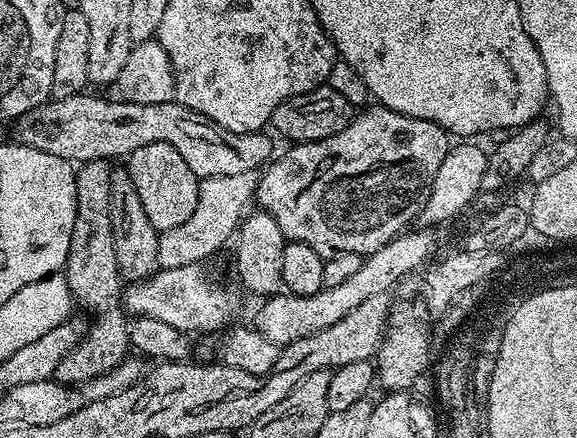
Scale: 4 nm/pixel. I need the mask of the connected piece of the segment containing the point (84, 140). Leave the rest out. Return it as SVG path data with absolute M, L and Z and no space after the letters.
M83 92L72 94L71 97L55 98L41 106L30 107L21 118L24 128L19 132L20 143L74 164L113 160L115 156L123 158L147 144L167 143L183 156L193 174L201 180L239 178L251 170L260 171L274 157L273 142L268 133L225 133L209 118L175 100L163 104L135 104L128 100L115 102L87 95Z

